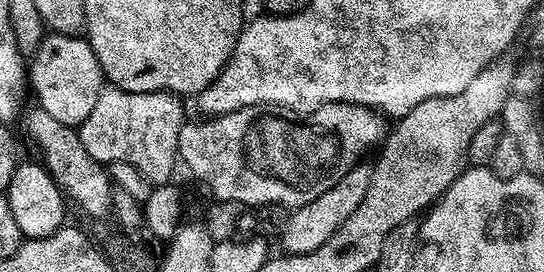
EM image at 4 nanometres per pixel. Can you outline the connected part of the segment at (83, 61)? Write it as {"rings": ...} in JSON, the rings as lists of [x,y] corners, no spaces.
{"rings":[[[50,32],[42,39],[37,52],[32,54],[27,81],[31,86],[31,93],[37,96],[34,97],[36,104],[41,105],[47,115],[59,119],[59,123],[79,127],[85,122],[87,115],[91,115],[95,99],[99,99],[103,74],[99,59],[95,59],[95,51],[84,36],[68,37],[62,33]]]}

